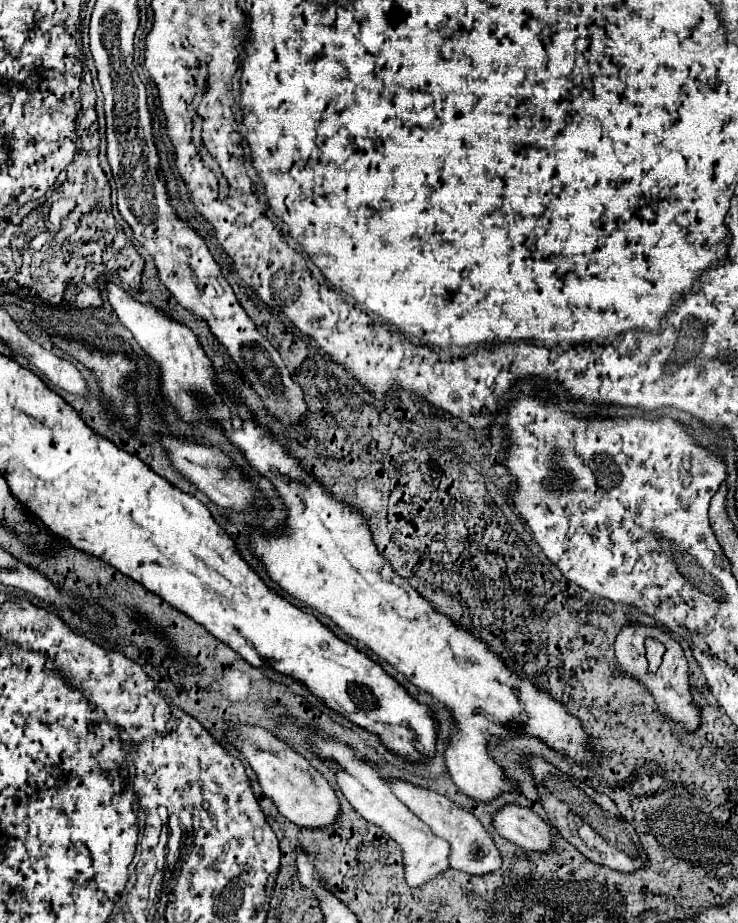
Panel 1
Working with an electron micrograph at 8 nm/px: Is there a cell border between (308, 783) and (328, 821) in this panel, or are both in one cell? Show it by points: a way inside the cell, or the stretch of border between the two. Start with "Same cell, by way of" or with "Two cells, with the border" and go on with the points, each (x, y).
Same cell, by way of (308, 805)

